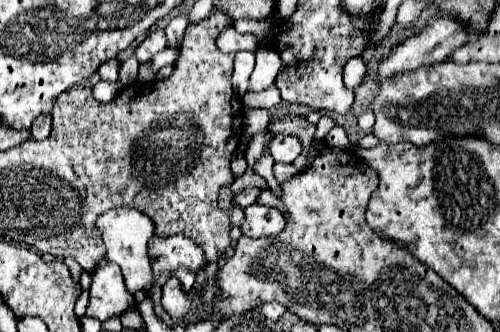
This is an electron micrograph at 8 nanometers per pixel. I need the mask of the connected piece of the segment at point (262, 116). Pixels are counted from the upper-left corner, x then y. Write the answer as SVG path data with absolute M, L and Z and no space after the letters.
M249 109L245 113L245 123L243 123L243 133L249 133L249 135L255 135L255 133L261 133L261 131L267 131L269 125L269 111L267 109Z

